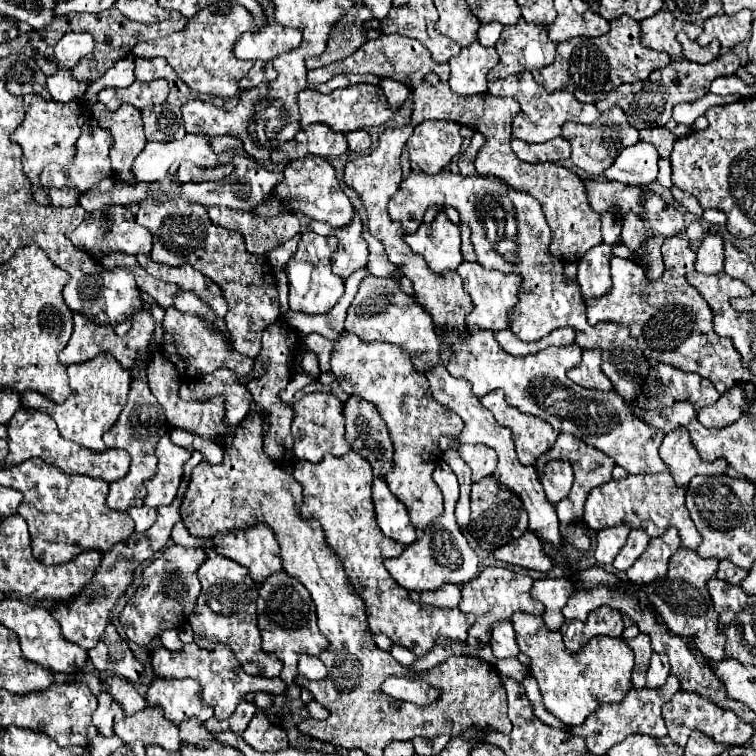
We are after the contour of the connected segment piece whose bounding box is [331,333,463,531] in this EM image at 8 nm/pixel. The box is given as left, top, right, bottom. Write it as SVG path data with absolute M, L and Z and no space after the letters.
M343 333L333 345L331 371L335 373L341 389L347 395L357 395L373 403L381 419L387 423L395 447L395 459L393 469L385 475L385 481L397 499L407 507L413 527L423 531L443 513L443 495L431 477L441 461L441 457L437 457L439 437L459 435L463 421L459 421L457 413L451 413L445 405L439 405L431 397L427 377L413 367L407 351L387 343L365 343L351 333Z

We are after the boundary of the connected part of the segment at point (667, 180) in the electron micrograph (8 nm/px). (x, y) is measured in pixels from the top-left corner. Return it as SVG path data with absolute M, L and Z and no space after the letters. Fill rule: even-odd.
M661 159L661 161L659 161L659 177L657 177L657 181L659 181L663 187L667 187L667 189L673 187L673 181L671 181L671 163L669 163L669 159Z

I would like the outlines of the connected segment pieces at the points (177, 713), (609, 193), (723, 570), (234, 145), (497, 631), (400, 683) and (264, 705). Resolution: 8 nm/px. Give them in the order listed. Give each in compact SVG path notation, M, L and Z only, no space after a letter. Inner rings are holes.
M155 679L145 699L151 707L163 707L165 719L175 725L191 717L199 721L213 717L213 709L201 699L201 687L193 679Z
M587 179L587 195L589 203L597 213L613 213L613 215L623 215L627 211L637 211L637 215L643 211L643 201L645 193L641 187L631 187L615 181L595 181Z
M723 559L723 561L719 561L717 577L723 579L723 581L727 581L727 583L731 583L731 585L739 585L747 577L747 571L741 569L741 567L737 567L737 565L733 565L731 561Z
M213 137L211 145L215 145L217 153L221 153L223 149L239 149L239 151L243 151L243 147L239 145L239 141L233 141L231 137Z
M503 621L501 625L495 625L491 635L491 647L495 659L509 659L519 655L519 647L515 641L515 631L511 621Z
M389 677L383 681L381 691L387 693L391 699L397 701L409 701L415 705L431 705L439 699L441 691L437 687L431 687L425 681L407 679L407 677Z
M247 693L247 695L243 697L243 701L249 701L249 703L257 705L257 707L263 709L263 711L267 711L267 709L273 707L273 699L271 699L269 693Z

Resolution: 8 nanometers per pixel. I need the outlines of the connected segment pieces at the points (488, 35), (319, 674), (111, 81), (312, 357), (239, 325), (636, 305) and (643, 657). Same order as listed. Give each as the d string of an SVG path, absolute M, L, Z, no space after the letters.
M491 21L491 23L481 23L478 31L478 42L485 47L493 47L501 35L501 29L503 25L497 23L497 21Z
M299 657L299 675L307 677L309 681L321 681L327 677L327 669L323 669L323 663L317 657Z
M129 53L127 57L119 59L103 77L90 84L87 89L86 98L90 105L97 103L97 93L106 87L129 87L135 81L135 57Z
M307 351L305 357L303 357L303 371L317 377L319 375L319 359L313 351Z
M165 197L145 199L139 203L139 211L135 217L137 217L137 223L147 227L153 235L153 249L151 249L153 261L165 263L171 267L179 267L179 265L189 263L195 269L199 269L203 275L211 277L221 287L223 297L229 305L225 323L227 323L227 329L233 337L233 345L235 345L237 353L243 353L243 355L255 359L261 351L263 331L279 319L279 299L277 299L277 289L275 289L275 273L273 273L271 265L267 265L267 259L263 255L251 255L243 245L241 233L213 225L207 217L207 209L199 203L189 203L185 199L165 199Z
M677 235L667 237L661 253L665 261L665 273L659 281L647 281L637 263L615 257L611 261L611 291L603 297L585 301L589 323L597 325L601 321L613 321L627 325L647 359L667 363L687 373L697 373L709 379L719 393L729 391L737 383L751 381L753 373L741 365L741 357L731 341L727 341L727 337L719 337L713 331L709 305L705 305L703 297L699 297L699 293L695 293L695 289L685 279L687 271L695 267L695 253L691 243Z
M637 635L635 639L627 641L629 647L635 651L635 669L633 669L633 685L645 687L645 675L649 669L649 659L651 659L651 639L647 635Z

